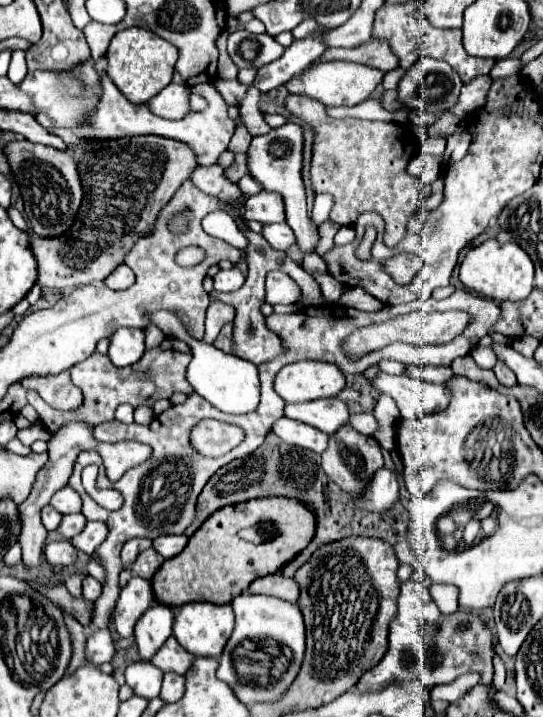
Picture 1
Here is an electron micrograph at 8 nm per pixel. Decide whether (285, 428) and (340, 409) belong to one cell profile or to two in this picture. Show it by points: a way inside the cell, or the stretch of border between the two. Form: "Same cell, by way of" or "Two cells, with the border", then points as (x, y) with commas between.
Two cells, with the border (285, 417), (291, 418), (292, 420), (299, 420), (304, 424), (310, 424), (310, 426), (318, 428), (318, 430), (321, 430), (323, 433), (329, 435)

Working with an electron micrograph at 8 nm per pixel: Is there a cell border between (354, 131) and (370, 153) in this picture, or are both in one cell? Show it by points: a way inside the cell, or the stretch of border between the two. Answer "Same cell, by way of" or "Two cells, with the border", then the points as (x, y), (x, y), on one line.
Same cell, by way of (361, 143)

